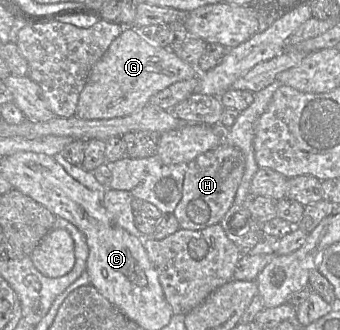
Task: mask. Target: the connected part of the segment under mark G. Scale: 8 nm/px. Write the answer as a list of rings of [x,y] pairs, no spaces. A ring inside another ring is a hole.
[[[125,26],[92,67],[79,94],[74,116],[84,120],[128,116],[147,105],[155,94],[198,73],[196,66],[184,62],[169,49],[149,42],[136,28]]]

